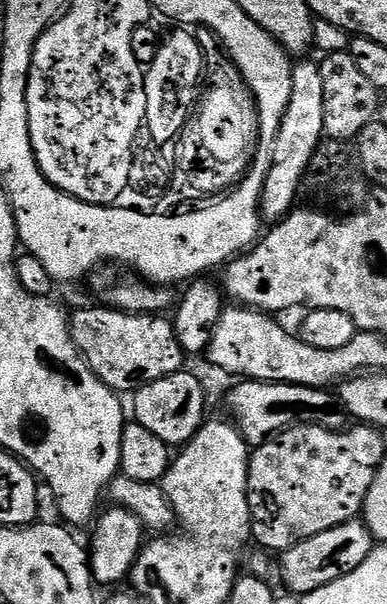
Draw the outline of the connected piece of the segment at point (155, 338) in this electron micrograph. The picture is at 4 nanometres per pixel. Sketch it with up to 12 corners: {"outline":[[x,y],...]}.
{"outline":[[91,304],[72,342],[114,391],[176,373],[186,355],[160,314]]}

